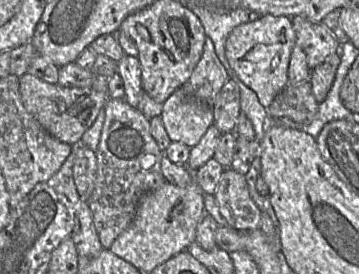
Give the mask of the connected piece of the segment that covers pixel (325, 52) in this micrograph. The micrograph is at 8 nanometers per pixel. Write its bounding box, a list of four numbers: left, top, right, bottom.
[291,16,340,70]

